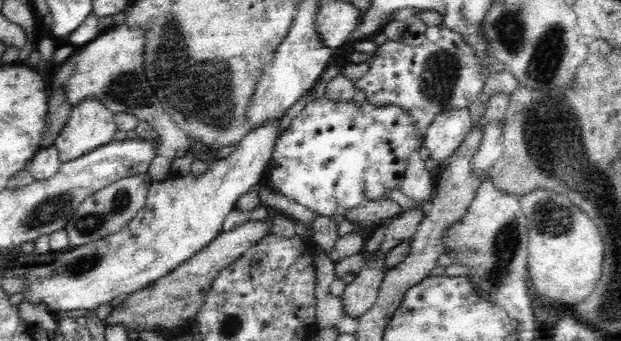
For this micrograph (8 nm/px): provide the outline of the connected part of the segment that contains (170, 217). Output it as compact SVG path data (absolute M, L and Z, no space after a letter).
M279 121L265 122L257 129L250 130L239 141L235 151L226 159L211 160L209 168L203 175L176 175L171 173L165 179L153 180L146 188L145 205L133 215L129 223L121 227L121 231L113 232L97 241L86 243L76 248L55 252L55 259L51 263L32 264L31 271L25 275L27 291L23 293L25 299L31 303L45 305L47 311L73 311L73 309L91 309L99 305L109 305L133 291L139 291L167 275L181 263L197 255L206 245L209 245L221 232L225 216L234 209L237 199L247 193L253 185L265 174L277 141Z

